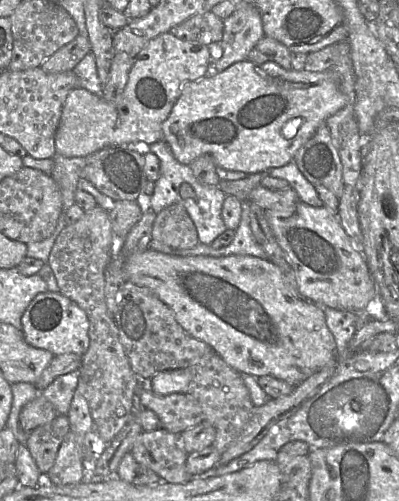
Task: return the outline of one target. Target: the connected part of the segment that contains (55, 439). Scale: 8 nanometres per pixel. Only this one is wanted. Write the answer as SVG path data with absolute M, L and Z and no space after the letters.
M66 415L58 416L53 421L28 433L25 446L43 475L53 467L61 444L70 431L70 422Z

